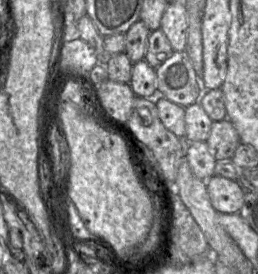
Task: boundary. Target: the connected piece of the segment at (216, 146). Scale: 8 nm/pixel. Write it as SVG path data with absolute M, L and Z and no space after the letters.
M229 119L213 122L206 141L216 160L231 160L241 143L239 134Z

